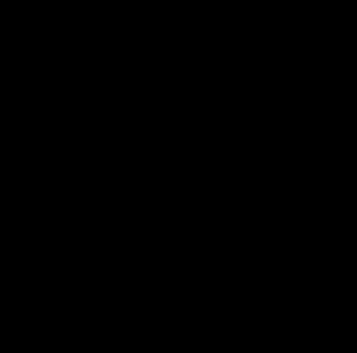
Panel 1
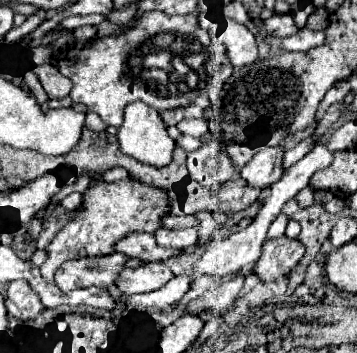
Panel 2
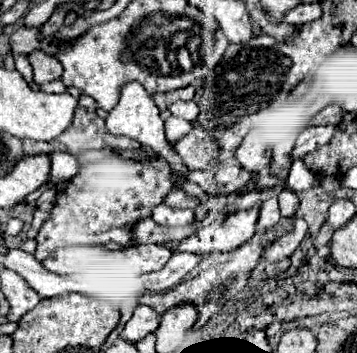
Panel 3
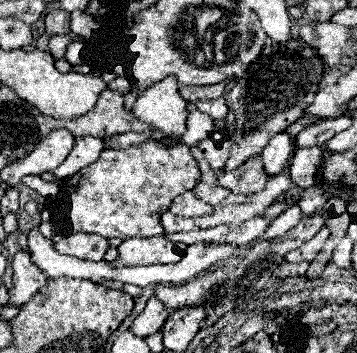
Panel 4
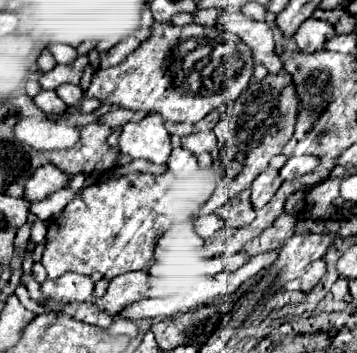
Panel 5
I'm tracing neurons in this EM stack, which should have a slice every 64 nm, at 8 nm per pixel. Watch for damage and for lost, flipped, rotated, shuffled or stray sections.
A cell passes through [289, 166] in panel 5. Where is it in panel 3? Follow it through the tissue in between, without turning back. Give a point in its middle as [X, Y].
[334, 114]

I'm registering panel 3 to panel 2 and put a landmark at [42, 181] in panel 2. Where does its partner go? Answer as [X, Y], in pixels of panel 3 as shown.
[37, 166]

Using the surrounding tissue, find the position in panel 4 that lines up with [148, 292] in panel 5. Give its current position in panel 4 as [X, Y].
[154, 259]

